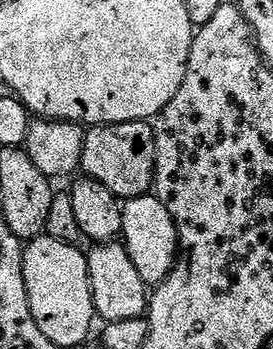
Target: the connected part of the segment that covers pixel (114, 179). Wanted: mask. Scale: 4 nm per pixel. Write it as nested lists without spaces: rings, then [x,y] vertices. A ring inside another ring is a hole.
[[[150,121],[91,125],[86,129],[81,172],[91,181],[104,183],[119,199],[147,196],[154,188],[155,163],[156,139]]]

